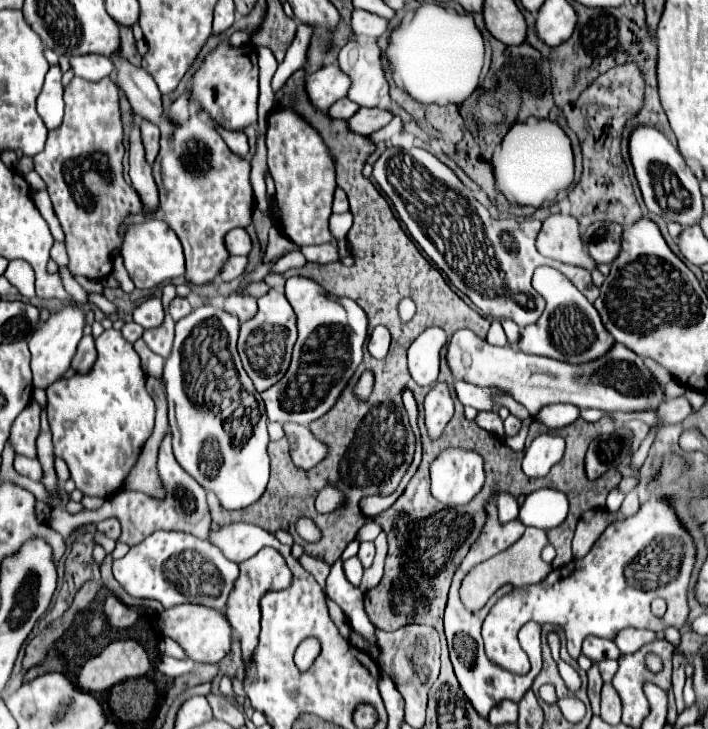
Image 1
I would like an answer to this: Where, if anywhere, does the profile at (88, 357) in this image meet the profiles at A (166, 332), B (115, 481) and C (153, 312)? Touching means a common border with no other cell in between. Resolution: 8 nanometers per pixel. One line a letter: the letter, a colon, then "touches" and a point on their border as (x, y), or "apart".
A: apart
B: touches (94, 362)
C: apart

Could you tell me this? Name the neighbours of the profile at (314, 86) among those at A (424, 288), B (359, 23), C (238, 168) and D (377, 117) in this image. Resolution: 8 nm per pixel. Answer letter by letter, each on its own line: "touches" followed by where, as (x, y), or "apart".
A: touches (308, 96)
B: apart
C: apart
D: apart

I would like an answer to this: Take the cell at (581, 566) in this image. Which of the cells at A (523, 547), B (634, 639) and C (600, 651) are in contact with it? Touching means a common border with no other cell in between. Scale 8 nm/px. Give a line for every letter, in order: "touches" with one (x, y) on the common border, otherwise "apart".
A: touches (536, 582)
B: touches (634, 627)
C: touches (595, 636)

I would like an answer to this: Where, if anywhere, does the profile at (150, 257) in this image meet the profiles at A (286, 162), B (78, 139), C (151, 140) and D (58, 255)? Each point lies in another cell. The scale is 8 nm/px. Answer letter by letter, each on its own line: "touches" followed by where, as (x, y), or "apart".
A: apart
B: touches (121, 241)
C: apart
D: apart

